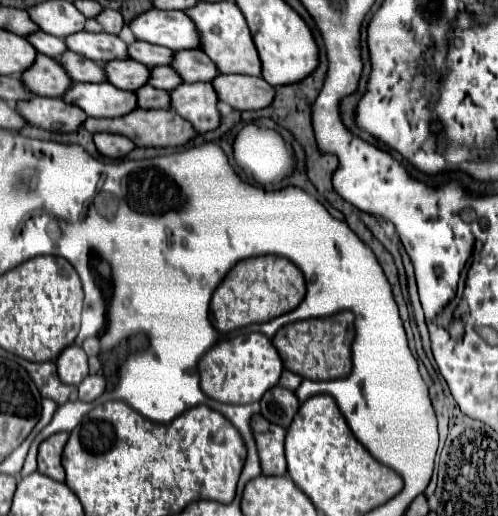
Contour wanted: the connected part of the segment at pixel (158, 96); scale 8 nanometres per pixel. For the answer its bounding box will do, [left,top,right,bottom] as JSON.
[136,85,168,109]

